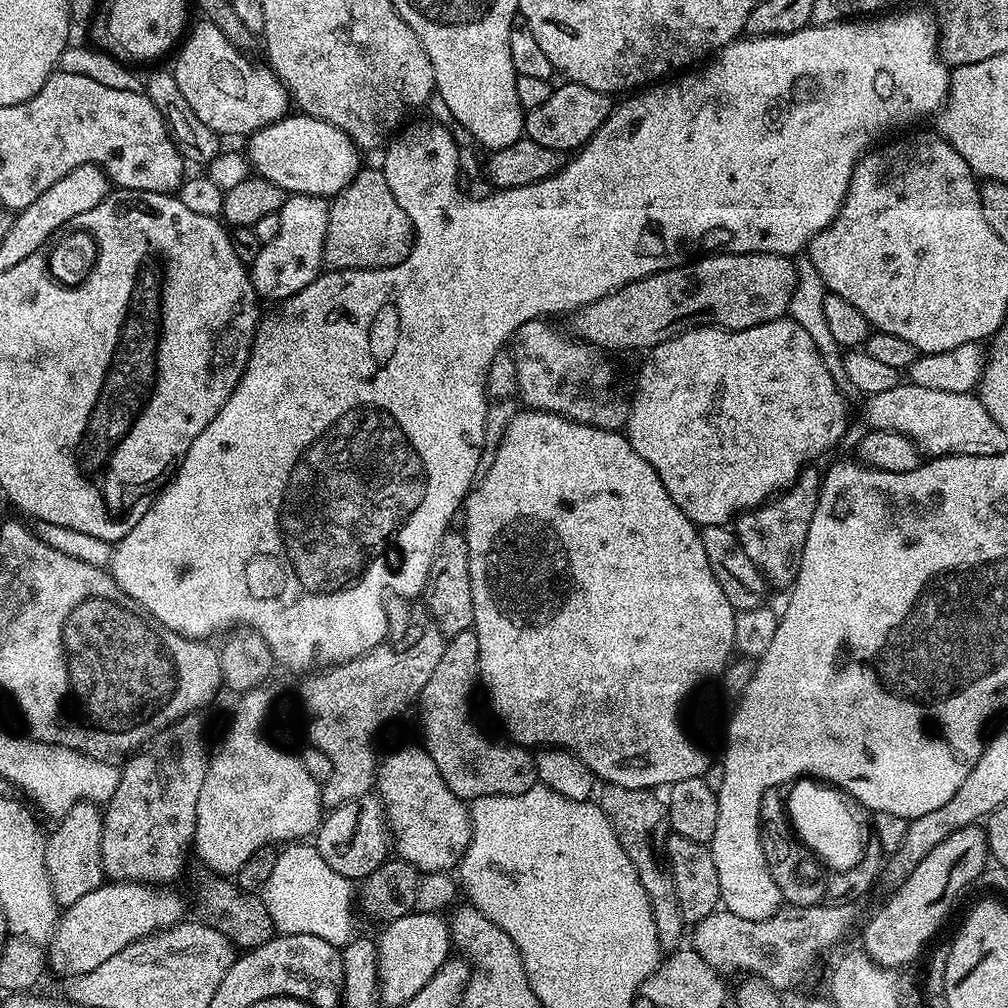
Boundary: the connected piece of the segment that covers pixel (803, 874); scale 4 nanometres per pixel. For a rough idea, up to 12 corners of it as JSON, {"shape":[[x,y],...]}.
{"shape":[[783,787],[762,794],[760,849],[781,897],[814,906],[825,865],[793,831]]}

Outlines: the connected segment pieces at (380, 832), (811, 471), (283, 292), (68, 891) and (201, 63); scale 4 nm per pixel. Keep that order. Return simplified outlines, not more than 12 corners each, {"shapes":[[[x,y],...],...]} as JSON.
{"shapes":[[[379,795],[344,800],[321,819],[330,870],[363,882],[390,856]],[[821,469],[735,517],[741,546],[771,587],[798,578]],[[289,195],[250,265],[279,302],[321,275],[329,201]],[[83,799],[46,836],[57,904],[105,883],[99,803]],[[200,22],[175,53],[186,106],[221,138],[289,115],[271,68]]]}

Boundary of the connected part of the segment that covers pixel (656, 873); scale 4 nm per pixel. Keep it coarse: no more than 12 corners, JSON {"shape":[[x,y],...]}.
{"shape":[[614,784],[603,810],[638,870],[661,949],[685,939],[665,801]]}

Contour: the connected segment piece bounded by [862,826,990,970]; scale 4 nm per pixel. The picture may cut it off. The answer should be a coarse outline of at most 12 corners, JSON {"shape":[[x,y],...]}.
{"shape":[[983,827],[950,834],[864,928],[904,970],[989,863]]}

